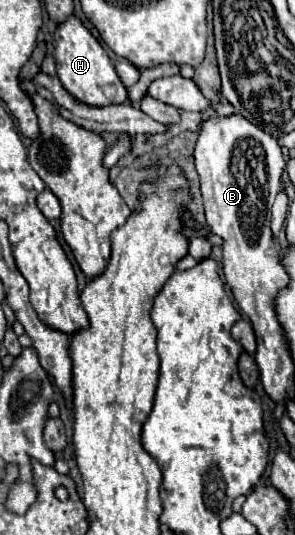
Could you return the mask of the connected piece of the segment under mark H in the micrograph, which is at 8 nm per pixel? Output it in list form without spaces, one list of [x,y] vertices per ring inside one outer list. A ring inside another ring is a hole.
[[[69,16],[65,22],[57,24],[53,34],[55,38],[55,60],[57,60],[57,78],[71,92],[79,102],[91,106],[107,106],[107,104],[123,104],[127,100],[127,88],[123,86],[121,78],[117,76],[109,54],[97,42],[97,38],[83,26],[77,16]],[[109,89],[111,93],[109,93]],[[113,91],[113,92],[112,92]],[[106,92],[106,93],[105,93]]]

